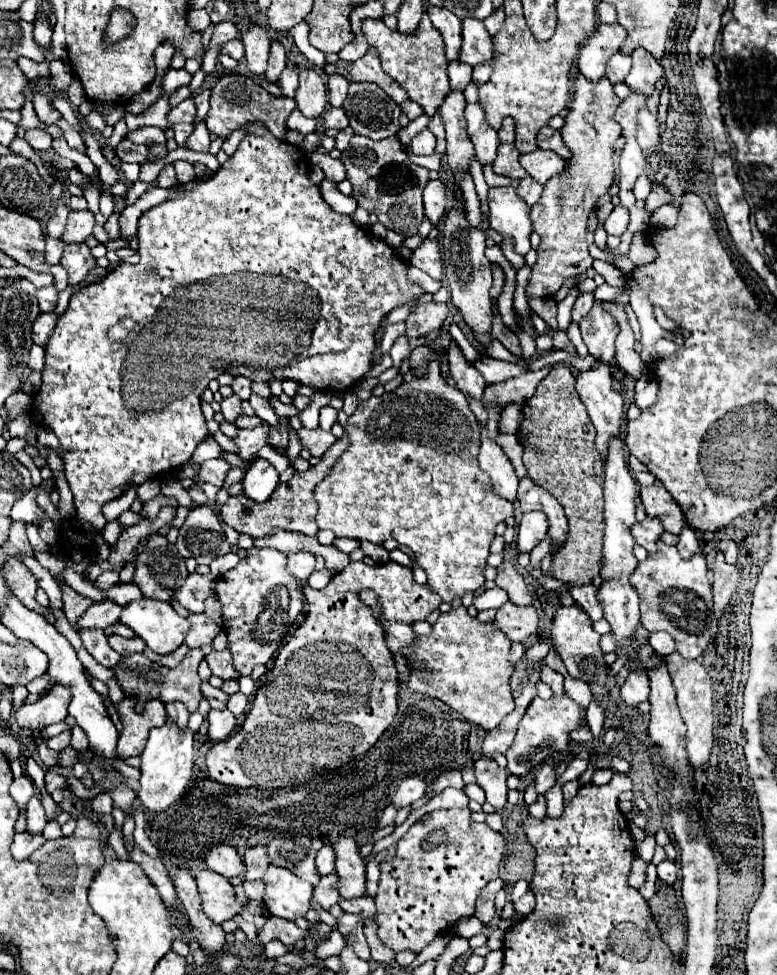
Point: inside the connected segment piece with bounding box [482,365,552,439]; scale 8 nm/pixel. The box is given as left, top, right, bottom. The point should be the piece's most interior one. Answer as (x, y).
(518, 389)

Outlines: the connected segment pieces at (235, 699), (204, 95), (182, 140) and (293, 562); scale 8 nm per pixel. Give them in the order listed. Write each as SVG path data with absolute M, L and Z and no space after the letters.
M234 693L234 695L230 695L230 701L228 701L228 709L236 715L236 717L240 717L240 715L244 715L246 711L248 711L248 699L246 699L246 695L244 693Z
M204 89L200 91L198 95L194 95L194 101L196 101L196 107L198 107L198 117L196 117L196 123L202 121L210 109L210 89Z
M180 123L180 125L172 125L172 129L174 129L174 139L176 139L178 147L186 147L186 139L188 139L188 135L192 133L194 125Z
M300 551L300 553L292 553L288 555L288 565L286 565L288 573L292 573L296 579L306 581L310 577L310 573L314 571L314 555L308 551Z

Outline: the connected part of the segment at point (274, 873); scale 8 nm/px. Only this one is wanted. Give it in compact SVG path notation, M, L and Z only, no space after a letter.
M270 865L264 875L264 905L270 915L282 917L286 921L296 921L296 917L304 917L310 909L312 885L302 881L288 869Z

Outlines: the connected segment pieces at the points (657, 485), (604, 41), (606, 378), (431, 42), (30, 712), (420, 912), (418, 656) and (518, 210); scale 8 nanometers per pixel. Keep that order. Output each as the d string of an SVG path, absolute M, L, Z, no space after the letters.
M650 471L636 473L636 481L648 517L658 517L666 531L678 535L686 525L686 521L684 521L684 511L680 509L680 505L676 505L674 497L664 489L664 485Z
M600 23L596 33L584 41L578 55L578 69L590 83L596 83L604 77L608 57L620 49L626 35L628 33L624 33L622 25L618 23L616 25Z
M596 363L596 367L592 371L582 371L576 377L576 391L580 393L582 403L588 409L588 415L596 427L596 449L600 453L600 461L606 463L608 459L608 443L612 437L620 437L620 427L622 427L622 415L624 415L624 397L620 393L616 393L612 389L612 373L610 373L610 365L604 363Z
M364 19L362 31L368 39L368 45L374 51L378 51L382 69L410 93L412 101L416 101L424 107L424 113L428 117L432 117L450 91L450 83L448 83L448 75L446 75L448 61L444 57L444 37L440 37L440 33L436 33L434 25L422 25L422 31L408 37L398 31L390 31L382 23L382 19Z
M52 687L46 697L40 697L36 703L22 705L14 713L14 723L22 729L38 731L46 725L62 721L68 711L68 701L70 701L70 691L66 687Z
M438 809L426 813L422 821L414 823L408 831L408 841L400 841L400 855L394 861L382 861L380 867L380 881L376 901L376 921L378 921L378 935L392 951L414 951L420 953L426 945L430 945L440 931L452 929L458 919L474 915L474 903L482 887L496 879L500 873L500 863L506 853L506 839L502 833L490 829L486 823L474 823L470 817L470 809Z
M456 599L452 601L452 611L440 613L434 631L418 639L416 647L406 651L408 665L412 667L408 681L410 691L442 699L466 721L476 723L484 731L492 731L508 713L512 713L510 677L516 667L508 655L512 641L494 627L494 621L478 621L468 615L462 599Z
M492 187L488 193L488 223L504 237L514 239L514 249L522 255L530 251L530 207L524 205L514 187Z

